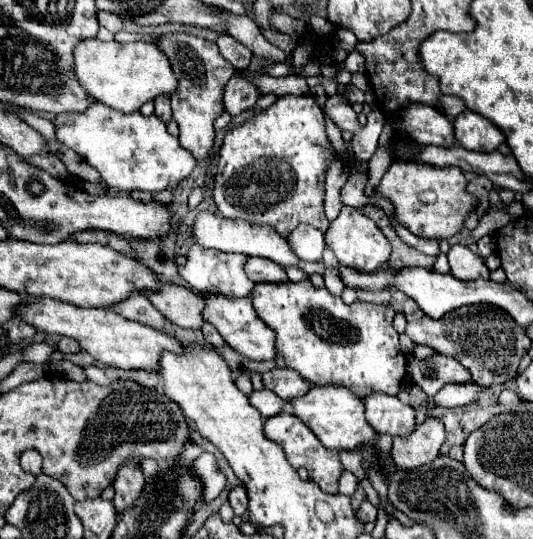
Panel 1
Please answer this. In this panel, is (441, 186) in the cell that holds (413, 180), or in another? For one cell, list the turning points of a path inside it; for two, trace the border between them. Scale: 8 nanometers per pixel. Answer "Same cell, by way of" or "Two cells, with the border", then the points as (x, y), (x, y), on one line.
Same cell, by way of (428, 178)

